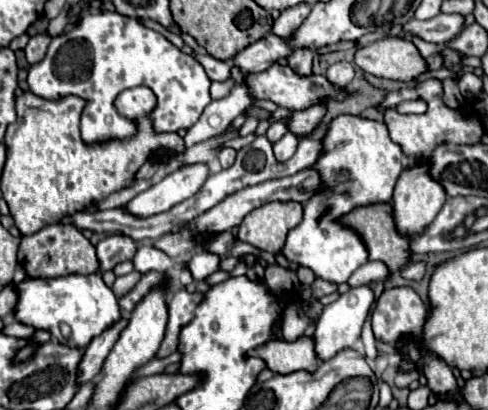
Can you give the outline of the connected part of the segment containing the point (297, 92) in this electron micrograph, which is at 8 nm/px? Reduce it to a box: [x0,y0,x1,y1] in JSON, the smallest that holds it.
[243,62,345,110]

